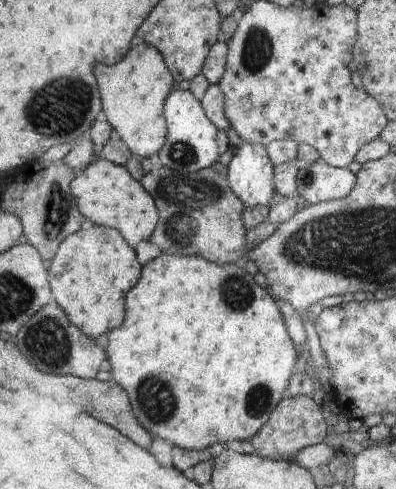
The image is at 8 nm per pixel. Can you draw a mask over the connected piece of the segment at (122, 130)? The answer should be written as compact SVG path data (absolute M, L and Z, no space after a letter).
M135 42L127 57L114 66L97 63L95 77L98 79L104 113L118 137L140 159L147 159L161 150L166 143L166 127L163 119L165 97L171 91L171 75L163 55L151 45Z

